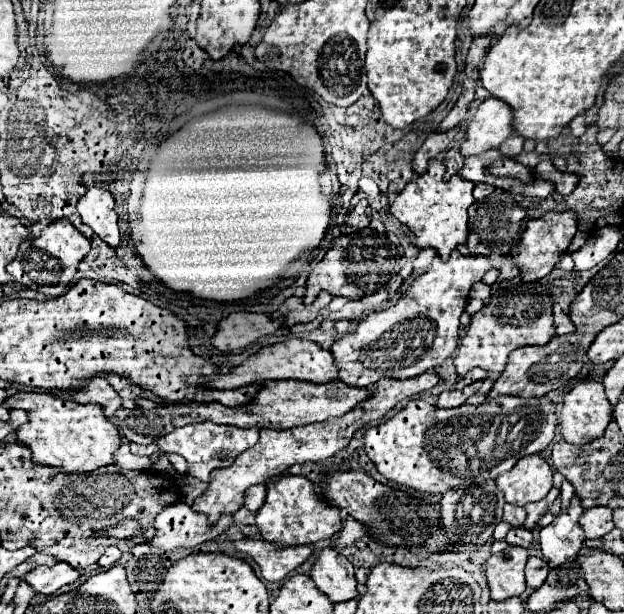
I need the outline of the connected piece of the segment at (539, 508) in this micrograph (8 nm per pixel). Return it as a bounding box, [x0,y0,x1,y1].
[525,487,559,529]

